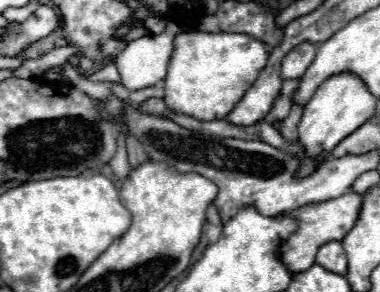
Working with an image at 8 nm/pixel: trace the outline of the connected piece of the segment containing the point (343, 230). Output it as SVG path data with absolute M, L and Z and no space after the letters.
M346 193L342 197L336 199L328 199L328 201L320 201L320 203L310 203L304 205L300 209L288 211L284 215L292 217L298 221L298 229L280 243L278 253L280 253L280 261L282 265L294 275L300 273L304 269L310 269L314 265L314 257L318 247L322 247L328 241L342 241L344 235L354 227L358 213L360 213L360 205L362 205L362 197L358 193Z

